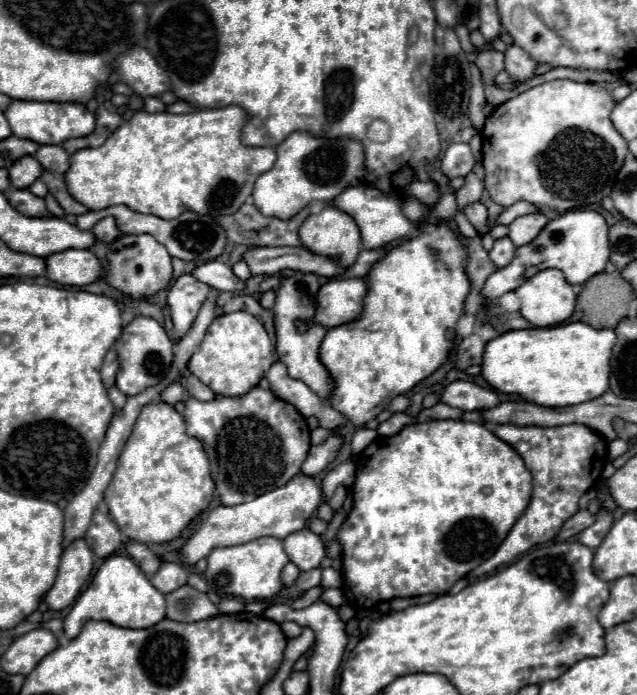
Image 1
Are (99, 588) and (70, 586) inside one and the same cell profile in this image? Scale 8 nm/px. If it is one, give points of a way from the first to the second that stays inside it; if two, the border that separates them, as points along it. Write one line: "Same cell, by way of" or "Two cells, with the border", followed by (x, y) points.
Two cells, with the border (66, 612), (75, 603), (79, 594), (81, 594), (81, 590), (91, 582), (94, 571)

